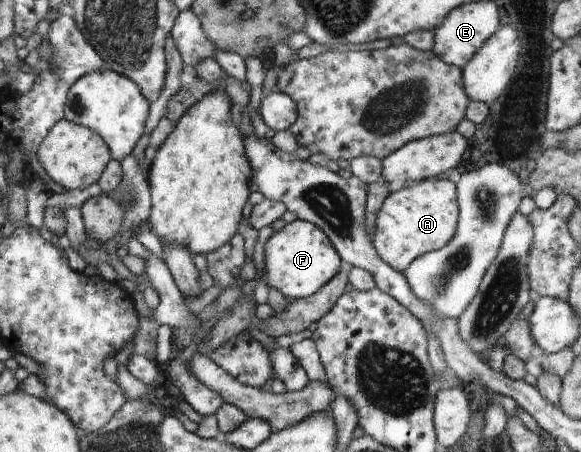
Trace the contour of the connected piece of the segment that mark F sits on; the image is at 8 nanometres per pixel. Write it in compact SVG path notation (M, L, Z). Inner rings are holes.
M296 219L274 232L265 243L265 280L268 287L277 289L285 298L298 299L313 296L334 276L341 267L337 254L328 235L313 223Z

